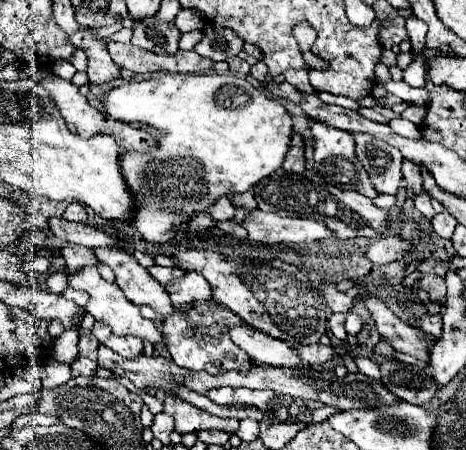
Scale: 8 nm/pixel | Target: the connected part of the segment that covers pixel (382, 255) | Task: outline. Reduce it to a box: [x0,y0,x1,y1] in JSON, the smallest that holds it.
[364,235,408,265]

